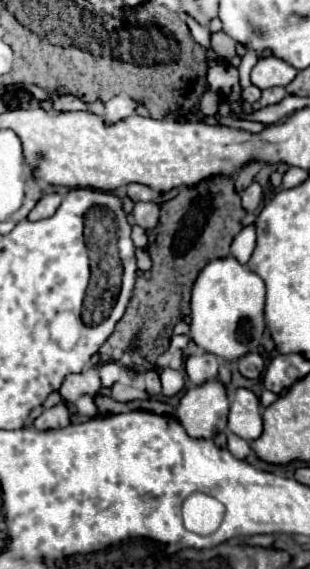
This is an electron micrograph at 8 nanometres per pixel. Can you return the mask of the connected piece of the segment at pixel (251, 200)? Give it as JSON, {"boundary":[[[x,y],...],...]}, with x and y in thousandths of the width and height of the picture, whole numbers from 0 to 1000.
{"boundary":[[[819,318],[800,332],[787,332],[774,339],[774,346],[781,346],[781,364],[794,371],[826,371],[839,364],[839,357],[845,357],[845,329]]]}

